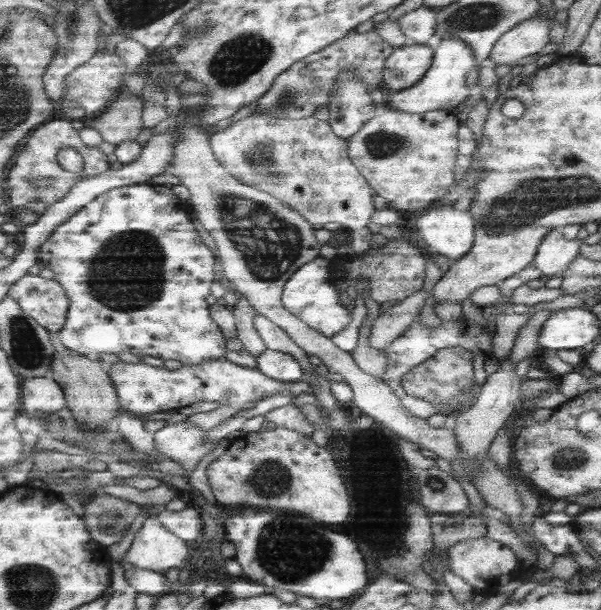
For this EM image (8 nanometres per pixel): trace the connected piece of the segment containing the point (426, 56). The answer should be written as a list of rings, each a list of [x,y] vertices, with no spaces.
[[[426,45],[395,49],[385,64],[384,90],[406,91],[418,84],[432,66],[434,51]]]

